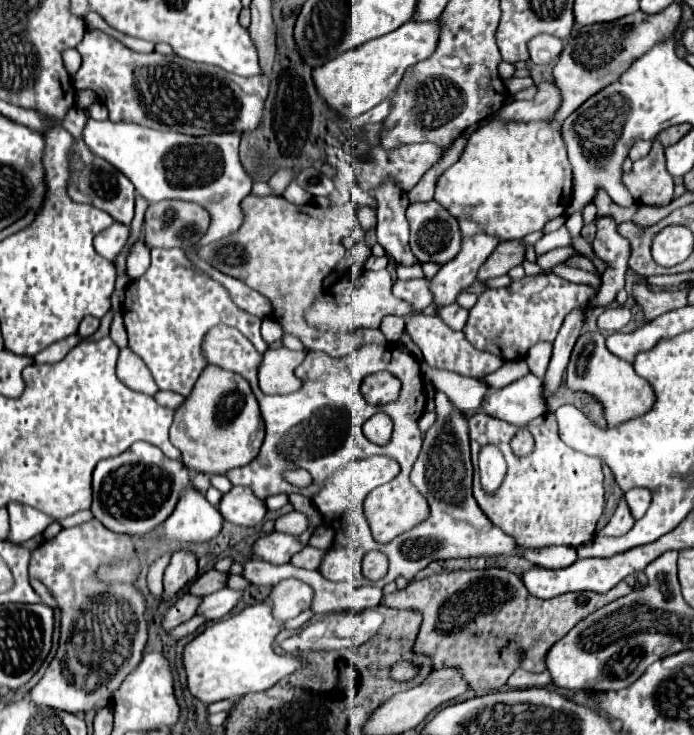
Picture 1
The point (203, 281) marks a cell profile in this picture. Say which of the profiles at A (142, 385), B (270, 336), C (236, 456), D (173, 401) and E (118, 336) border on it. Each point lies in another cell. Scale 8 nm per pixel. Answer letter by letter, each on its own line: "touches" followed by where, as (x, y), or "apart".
A: touches (145, 365)
B: touches (261, 335)
C: touches (195, 382)
D: touches (173, 391)
E: touches (125, 328)

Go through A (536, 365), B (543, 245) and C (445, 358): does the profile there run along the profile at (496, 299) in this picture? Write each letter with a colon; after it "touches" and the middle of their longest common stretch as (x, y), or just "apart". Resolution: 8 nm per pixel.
A: touches (536, 343)
B: apart
C: touches (481, 350)

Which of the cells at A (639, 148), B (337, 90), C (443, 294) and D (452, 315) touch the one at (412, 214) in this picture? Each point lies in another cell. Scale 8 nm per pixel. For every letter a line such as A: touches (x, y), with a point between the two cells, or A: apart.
A: apart
B: apart
C: touches (456, 255)
D: apart

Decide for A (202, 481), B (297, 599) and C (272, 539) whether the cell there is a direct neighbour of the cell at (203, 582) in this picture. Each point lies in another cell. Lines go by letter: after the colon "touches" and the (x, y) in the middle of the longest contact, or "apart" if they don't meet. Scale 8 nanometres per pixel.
A: apart
B: apart
C: apart

